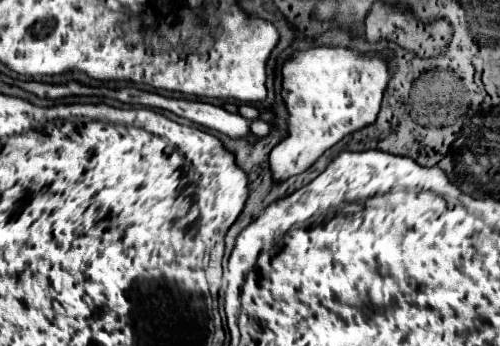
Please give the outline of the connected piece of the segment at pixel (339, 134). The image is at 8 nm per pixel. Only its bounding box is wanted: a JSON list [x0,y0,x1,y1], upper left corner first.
[271,47,389,179]

